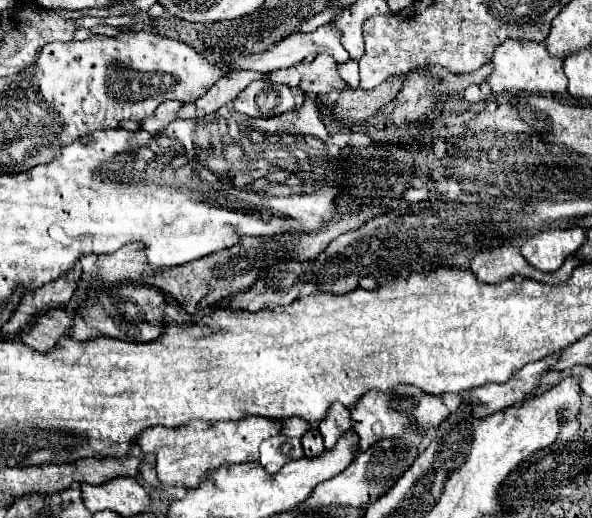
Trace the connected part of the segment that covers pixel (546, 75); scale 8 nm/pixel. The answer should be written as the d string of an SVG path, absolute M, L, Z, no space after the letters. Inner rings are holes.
M504 41L496 47L496 51L490 57L490 63L494 65L492 75L486 79L490 91L494 95L502 93L564 93L566 91L566 75L562 71L562 59L552 57L548 51L544 51L544 43L532 43L532 41Z

